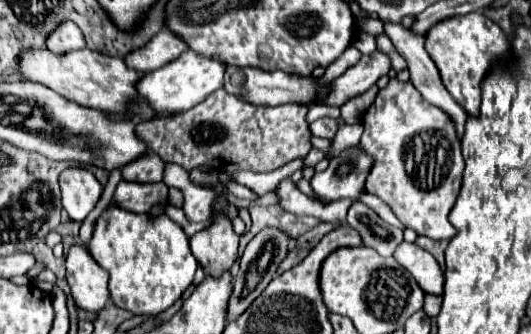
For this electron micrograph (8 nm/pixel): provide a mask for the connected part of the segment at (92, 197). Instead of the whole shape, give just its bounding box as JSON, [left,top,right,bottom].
[59,167,103,221]

